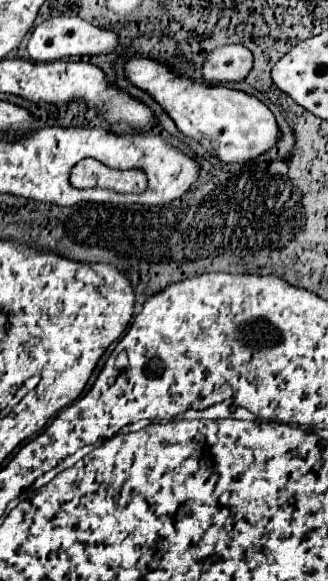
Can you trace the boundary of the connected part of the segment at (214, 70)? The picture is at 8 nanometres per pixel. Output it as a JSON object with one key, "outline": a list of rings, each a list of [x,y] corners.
{"outline":[[[224,45],[206,53],[202,77],[208,85],[244,81],[254,63],[252,51],[244,45]]]}

